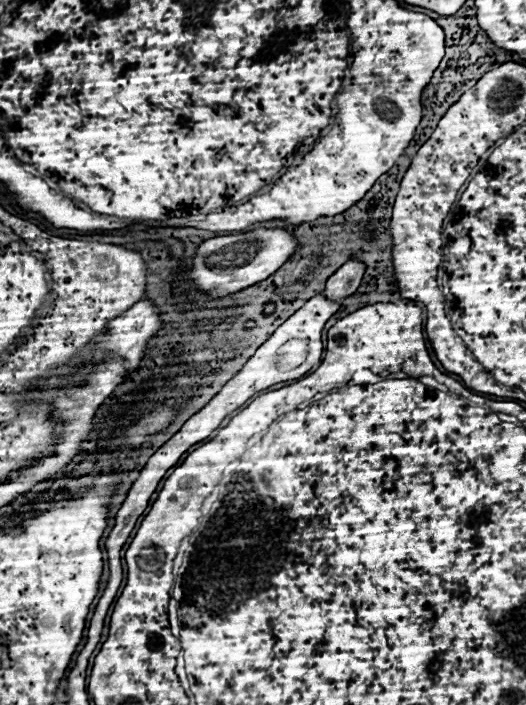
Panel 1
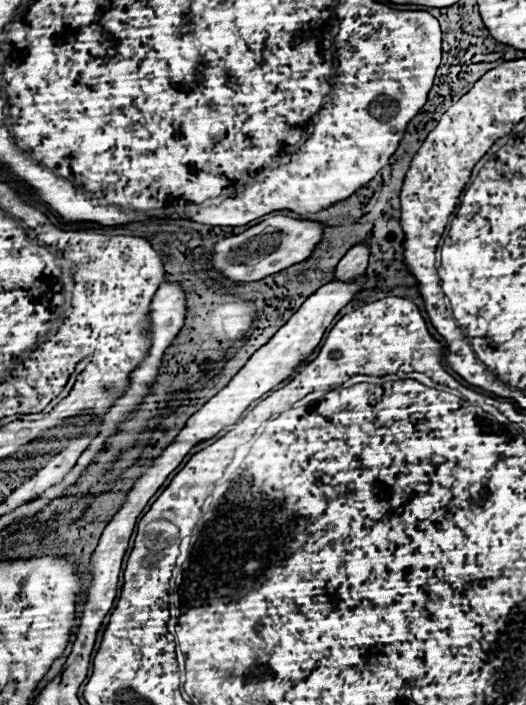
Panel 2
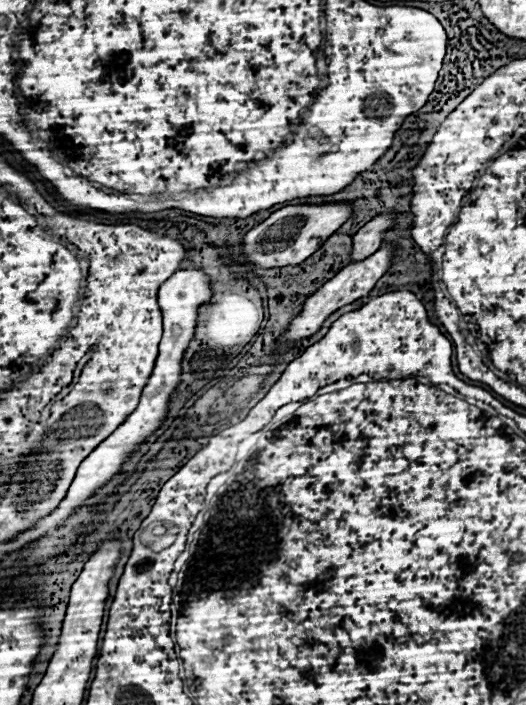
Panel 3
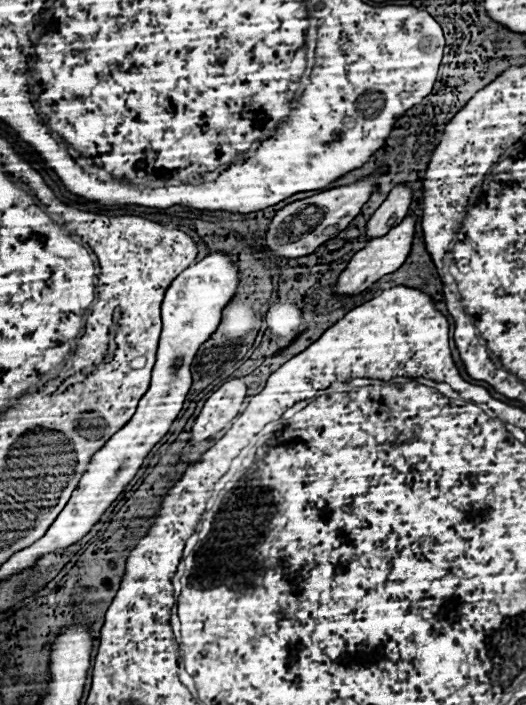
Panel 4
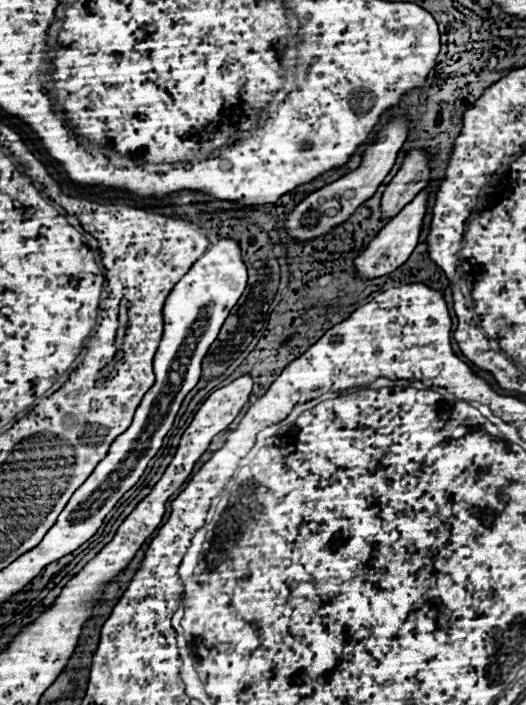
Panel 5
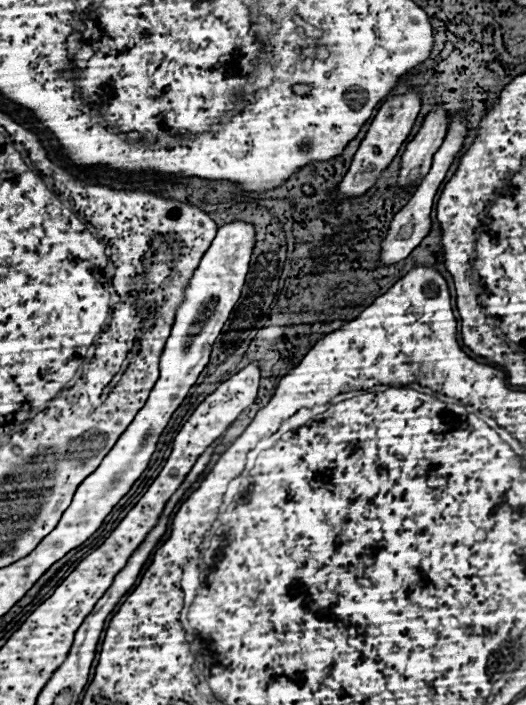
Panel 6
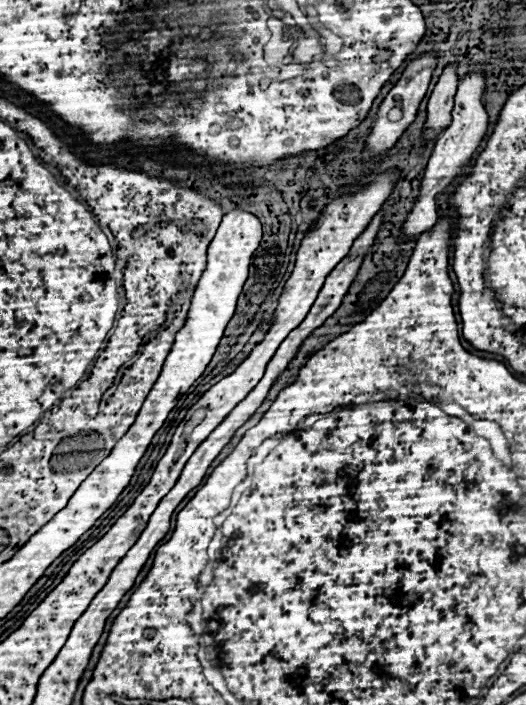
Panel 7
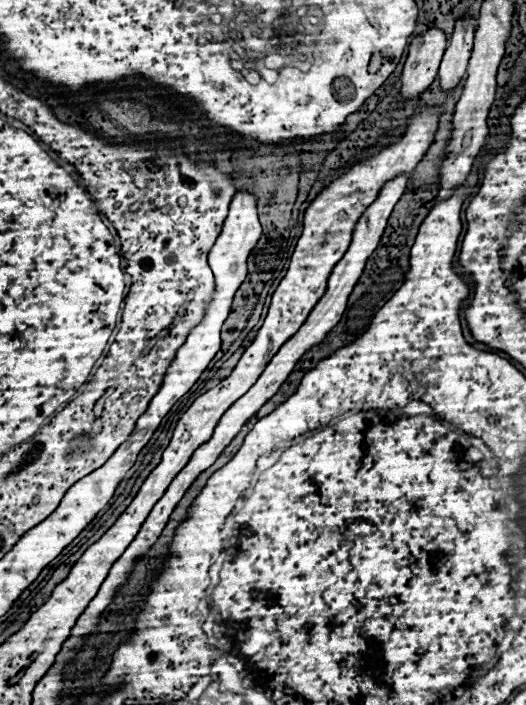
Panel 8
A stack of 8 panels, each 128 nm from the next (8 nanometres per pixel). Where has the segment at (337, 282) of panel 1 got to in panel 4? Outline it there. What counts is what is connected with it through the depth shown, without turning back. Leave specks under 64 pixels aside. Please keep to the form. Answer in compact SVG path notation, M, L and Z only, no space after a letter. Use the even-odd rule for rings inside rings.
M406 182L394 186L388 194L388 198L382 202L382 206L374 212L374 216L368 220L368 238L378 238L388 234L388 230L402 222L402 218L408 214L410 202L412 202L412 188L406 186Z

